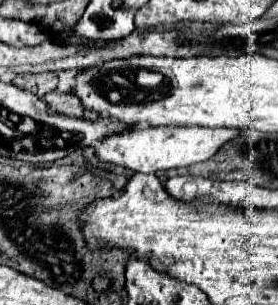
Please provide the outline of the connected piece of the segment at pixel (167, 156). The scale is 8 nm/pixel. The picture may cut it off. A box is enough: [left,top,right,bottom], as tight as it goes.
[96,127,240,173]

